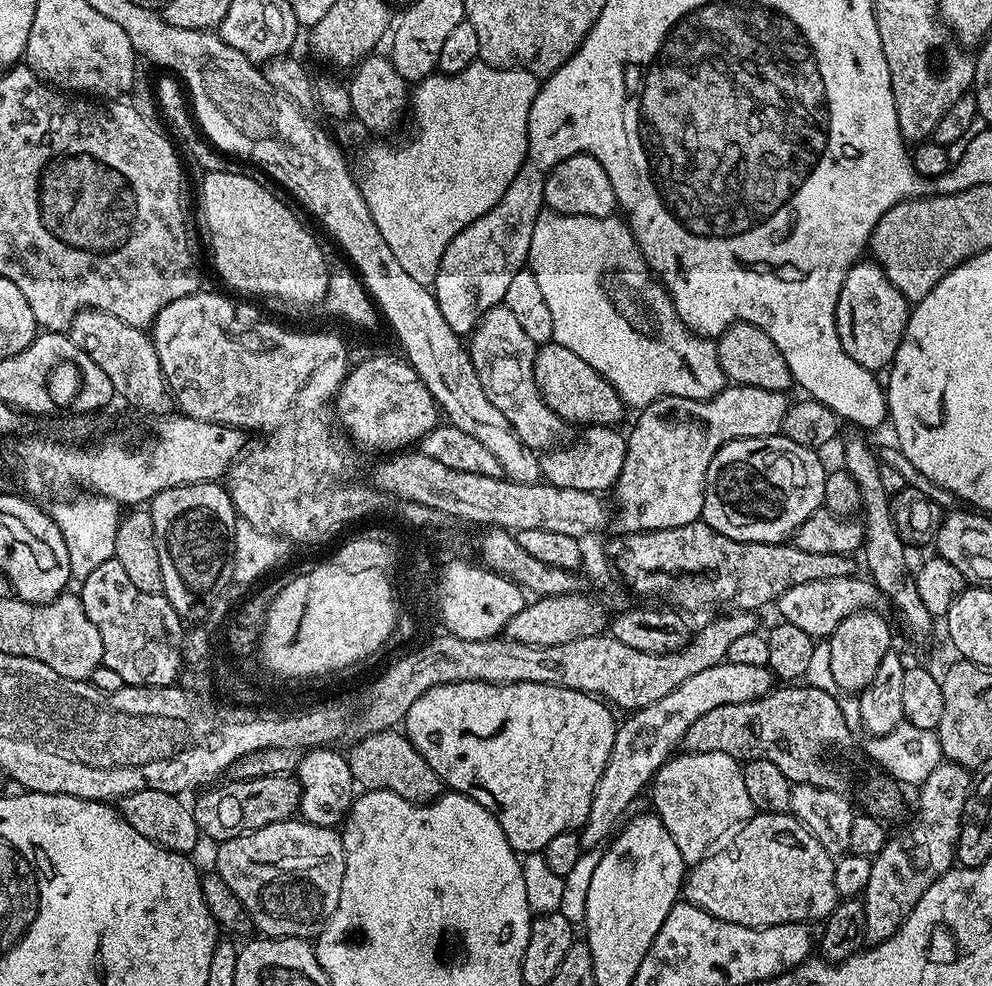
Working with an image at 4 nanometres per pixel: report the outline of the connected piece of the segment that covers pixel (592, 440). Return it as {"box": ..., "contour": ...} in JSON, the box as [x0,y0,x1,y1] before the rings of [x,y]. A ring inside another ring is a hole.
{"box":[540,424,628,494],"contour":[[[593,424],[585,427],[584,441],[572,444],[569,448],[563,446],[548,450],[540,456],[540,474],[547,483],[562,486],[570,490],[586,490],[604,494],[615,485],[618,474],[622,474],[622,462],[626,462],[628,441],[625,433],[612,426]]]}

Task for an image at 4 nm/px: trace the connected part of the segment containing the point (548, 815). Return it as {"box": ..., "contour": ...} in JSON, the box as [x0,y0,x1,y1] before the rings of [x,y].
{"box":[402,682,618,854],"contour":[[[454,682],[426,690],[404,715],[402,728],[451,791],[469,796],[494,814],[517,854],[543,853],[554,834],[584,827],[598,778],[614,746],[618,720],[611,711],[603,699],[553,684]]]}

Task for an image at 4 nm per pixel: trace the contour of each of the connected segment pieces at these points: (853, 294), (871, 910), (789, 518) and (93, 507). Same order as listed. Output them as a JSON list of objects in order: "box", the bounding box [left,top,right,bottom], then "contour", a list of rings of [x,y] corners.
[{"box":[836,259,910,370],"contour":[[[861,259],[846,274],[836,307],[836,329],[842,342],[842,350],[858,362],[873,370],[889,367],[902,342],[902,334],[908,325],[910,302],[890,282],[879,264],[871,259]]]},{"box":[862,762,974,945],"contour":[[[942,762],[919,784],[916,796],[916,817],[909,822],[908,828],[900,833],[889,835],[888,844],[874,857],[870,870],[870,882],[866,882],[862,893],[864,913],[866,914],[865,941],[869,945],[881,944],[886,938],[890,938],[902,926],[902,922],[914,910],[918,898],[930,890],[930,886],[942,874],[946,874],[953,867],[956,860],[956,844],[960,841],[960,823],[964,817],[964,807],[968,801],[968,793],[974,787],[974,776],[969,769]]]},{"box":[704,434,826,544],"contour":[[[782,434],[732,440],[719,448],[710,462],[710,470],[706,474],[704,523],[718,530],[718,534],[726,534],[726,538],[734,538],[738,542],[783,544],[791,541],[798,526],[802,526],[810,514],[824,507],[826,467],[820,461],[820,455],[817,449],[790,442],[790,438]]]},{"box":[50,494,122,582],"contour":[[[76,494],[65,500],[68,500],[65,504],[51,505],[50,511],[58,530],[62,530],[62,538],[66,538],[72,575],[77,581],[83,582],[93,570],[102,566],[102,562],[113,559],[114,538],[118,534],[122,508],[113,500],[95,494]]]}]

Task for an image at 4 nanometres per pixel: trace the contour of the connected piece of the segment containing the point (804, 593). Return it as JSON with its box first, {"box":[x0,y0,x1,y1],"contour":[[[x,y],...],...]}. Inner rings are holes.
{"box":[774,574,882,638],"contour":[[[849,574],[838,578],[822,578],[822,582],[802,582],[802,586],[790,586],[790,590],[786,590],[786,594],[782,594],[776,599],[774,608],[780,611],[779,619],[783,623],[798,626],[801,630],[806,630],[806,634],[810,634],[813,638],[827,638],[832,635],[838,622],[842,622],[842,618],[855,612],[875,609],[876,603],[881,603],[882,597],[875,584],[872,583],[871,579],[863,579],[859,580],[856,574]]]}

